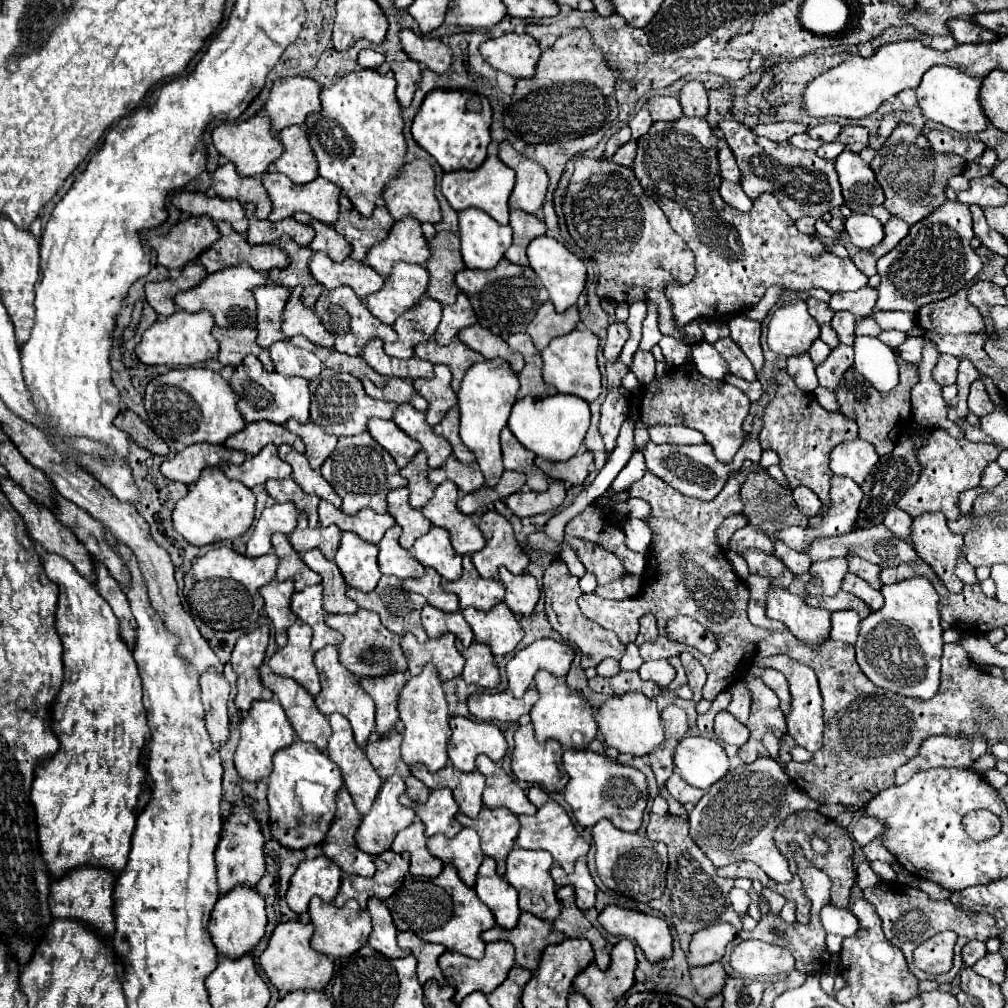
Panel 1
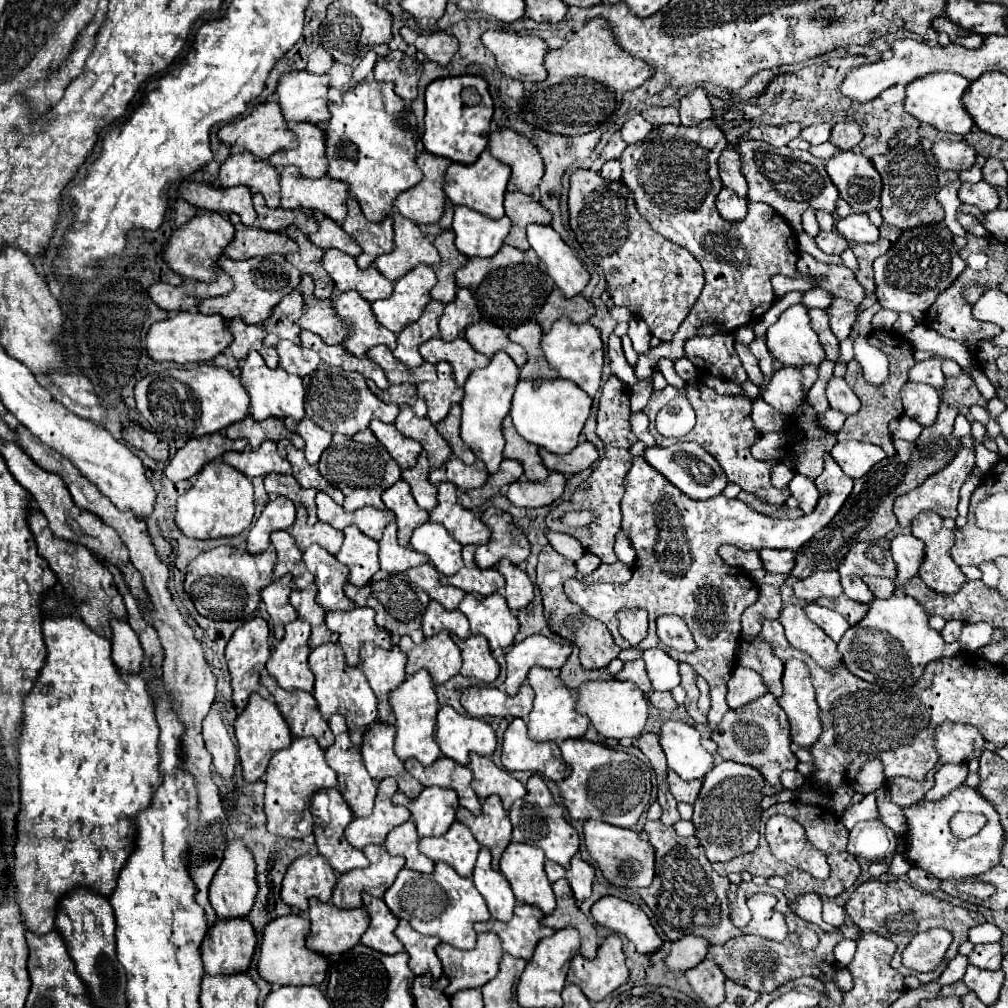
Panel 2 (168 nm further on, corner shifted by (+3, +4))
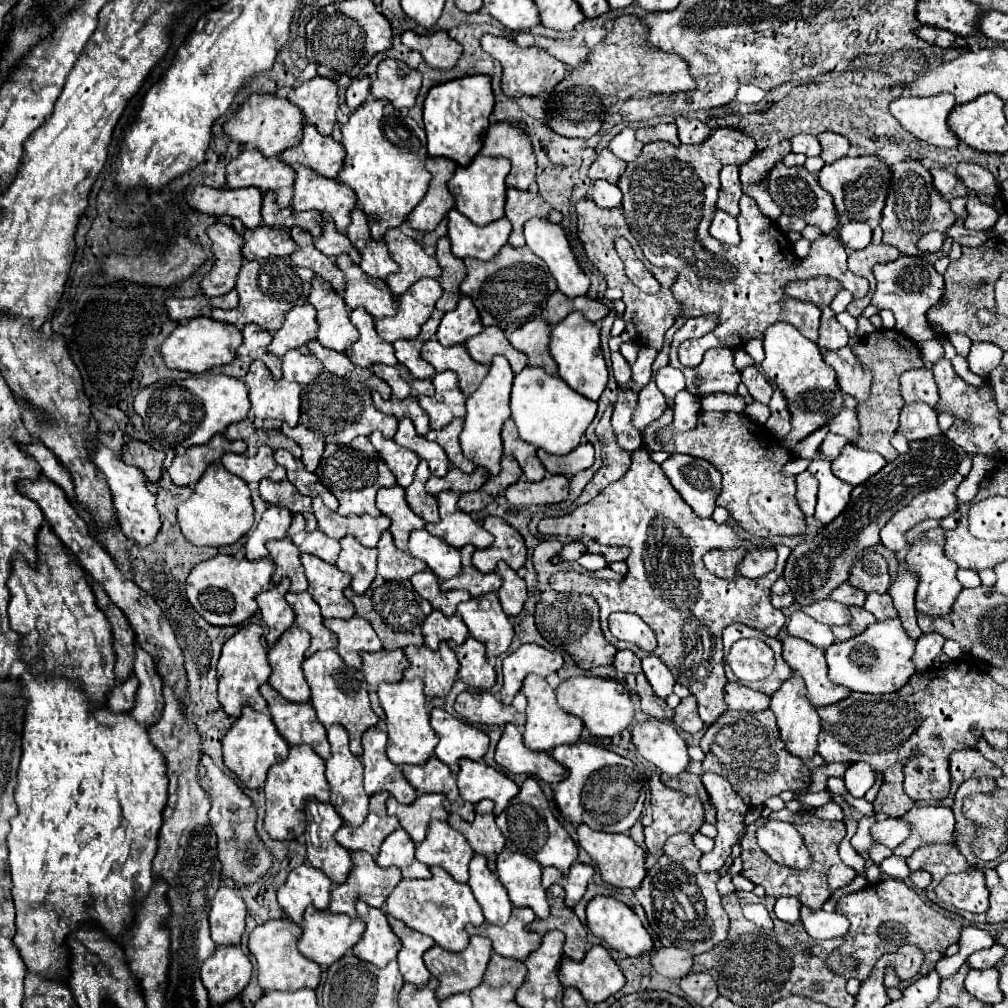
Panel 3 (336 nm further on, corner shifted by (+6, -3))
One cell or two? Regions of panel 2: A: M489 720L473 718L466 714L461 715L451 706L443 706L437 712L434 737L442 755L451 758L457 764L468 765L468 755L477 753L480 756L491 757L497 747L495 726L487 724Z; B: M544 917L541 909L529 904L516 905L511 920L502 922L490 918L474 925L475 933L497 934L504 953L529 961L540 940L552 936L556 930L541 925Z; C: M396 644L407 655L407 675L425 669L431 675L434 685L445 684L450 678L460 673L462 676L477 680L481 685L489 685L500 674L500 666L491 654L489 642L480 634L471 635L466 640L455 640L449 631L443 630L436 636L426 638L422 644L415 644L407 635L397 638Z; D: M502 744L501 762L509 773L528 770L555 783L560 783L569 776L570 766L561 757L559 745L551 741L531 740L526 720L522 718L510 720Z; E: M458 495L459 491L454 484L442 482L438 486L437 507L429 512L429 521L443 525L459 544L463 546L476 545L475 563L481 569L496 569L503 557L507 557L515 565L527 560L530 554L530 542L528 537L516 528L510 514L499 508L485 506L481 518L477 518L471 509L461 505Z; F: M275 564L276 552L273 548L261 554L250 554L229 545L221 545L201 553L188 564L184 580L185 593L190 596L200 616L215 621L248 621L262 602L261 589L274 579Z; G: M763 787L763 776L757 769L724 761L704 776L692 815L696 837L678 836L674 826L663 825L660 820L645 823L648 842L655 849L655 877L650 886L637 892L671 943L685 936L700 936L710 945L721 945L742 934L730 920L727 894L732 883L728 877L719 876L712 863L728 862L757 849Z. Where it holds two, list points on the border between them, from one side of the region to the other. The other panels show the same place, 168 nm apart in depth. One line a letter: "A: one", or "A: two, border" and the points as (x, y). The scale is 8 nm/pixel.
A: one
B: one
C: two, border (456, 640), (455, 642), (461, 657), (460, 672)
D: one
E: two, border (480, 518), (489, 528), (490, 536), (485, 543), (477, 547)
F: one
G: two, border (696, 836), (704, 850), (704, 854), (712, 862)

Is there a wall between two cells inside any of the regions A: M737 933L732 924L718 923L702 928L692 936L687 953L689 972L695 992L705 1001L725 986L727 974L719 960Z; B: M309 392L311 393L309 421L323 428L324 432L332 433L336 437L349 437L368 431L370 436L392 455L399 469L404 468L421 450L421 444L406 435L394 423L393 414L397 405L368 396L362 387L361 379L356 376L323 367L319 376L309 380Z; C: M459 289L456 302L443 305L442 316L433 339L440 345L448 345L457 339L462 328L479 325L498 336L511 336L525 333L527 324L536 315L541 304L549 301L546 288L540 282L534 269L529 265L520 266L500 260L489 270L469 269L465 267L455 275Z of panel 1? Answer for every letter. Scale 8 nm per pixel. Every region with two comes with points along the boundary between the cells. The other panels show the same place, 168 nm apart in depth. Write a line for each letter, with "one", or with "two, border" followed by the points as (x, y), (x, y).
A: two, border (718, 961), (704, 965), (690, 967)
B: two, border (392, 419), (373, 416), (366, 423), (367, 430)
C: two, border (459, 291), (463, 291), (468, 298), (469, 304), (475, 313), (477, 324)

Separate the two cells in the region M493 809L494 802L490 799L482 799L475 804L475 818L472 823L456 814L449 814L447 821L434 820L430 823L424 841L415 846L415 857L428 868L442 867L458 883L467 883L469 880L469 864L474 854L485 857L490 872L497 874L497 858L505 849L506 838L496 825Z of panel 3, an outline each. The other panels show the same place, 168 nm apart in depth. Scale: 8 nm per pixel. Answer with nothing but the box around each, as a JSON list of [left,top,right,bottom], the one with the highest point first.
[[447,799,506,874],[415,821,474,883]]

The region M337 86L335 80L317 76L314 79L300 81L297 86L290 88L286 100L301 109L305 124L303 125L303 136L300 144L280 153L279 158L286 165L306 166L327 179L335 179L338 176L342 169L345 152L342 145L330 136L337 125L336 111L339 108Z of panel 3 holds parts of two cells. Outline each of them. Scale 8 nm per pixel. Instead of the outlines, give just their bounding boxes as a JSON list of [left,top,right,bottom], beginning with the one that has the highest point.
[[286,76,337,136],[279,125,345,179]]

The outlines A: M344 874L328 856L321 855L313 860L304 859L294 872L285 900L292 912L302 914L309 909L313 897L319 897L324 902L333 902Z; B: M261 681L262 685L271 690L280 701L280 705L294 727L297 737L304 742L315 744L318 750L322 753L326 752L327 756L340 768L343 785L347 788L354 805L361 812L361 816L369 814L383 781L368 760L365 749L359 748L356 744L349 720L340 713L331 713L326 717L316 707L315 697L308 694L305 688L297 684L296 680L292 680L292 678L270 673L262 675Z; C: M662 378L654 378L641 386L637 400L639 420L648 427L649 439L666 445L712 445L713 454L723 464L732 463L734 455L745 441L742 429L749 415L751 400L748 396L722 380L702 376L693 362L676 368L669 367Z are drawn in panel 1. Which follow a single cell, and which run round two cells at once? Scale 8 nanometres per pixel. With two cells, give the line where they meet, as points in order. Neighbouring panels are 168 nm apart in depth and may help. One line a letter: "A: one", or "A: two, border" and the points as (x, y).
A: one
B: two, border (327, 717), (330, 733), (325, 747), (326, 751)
C: two, border (648, 427), (655, 424), (679, 422), (699, 431), (706, 442)

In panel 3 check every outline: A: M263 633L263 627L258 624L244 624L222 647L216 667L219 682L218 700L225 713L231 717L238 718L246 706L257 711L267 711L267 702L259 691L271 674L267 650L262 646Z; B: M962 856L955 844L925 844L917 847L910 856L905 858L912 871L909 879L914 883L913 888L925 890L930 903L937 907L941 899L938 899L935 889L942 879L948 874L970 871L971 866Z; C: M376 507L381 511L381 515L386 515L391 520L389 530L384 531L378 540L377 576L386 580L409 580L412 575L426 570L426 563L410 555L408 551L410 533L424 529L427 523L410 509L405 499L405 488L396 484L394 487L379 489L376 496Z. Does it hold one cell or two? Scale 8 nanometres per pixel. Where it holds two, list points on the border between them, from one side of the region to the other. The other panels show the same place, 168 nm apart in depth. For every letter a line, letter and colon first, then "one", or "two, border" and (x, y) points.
A: one
B: two, border (912, 872), (922, 869), (930, 875), (931, 881), (925, 889)
C: two, border (389, 529), (393, 543), (398, 548), (407, 551)

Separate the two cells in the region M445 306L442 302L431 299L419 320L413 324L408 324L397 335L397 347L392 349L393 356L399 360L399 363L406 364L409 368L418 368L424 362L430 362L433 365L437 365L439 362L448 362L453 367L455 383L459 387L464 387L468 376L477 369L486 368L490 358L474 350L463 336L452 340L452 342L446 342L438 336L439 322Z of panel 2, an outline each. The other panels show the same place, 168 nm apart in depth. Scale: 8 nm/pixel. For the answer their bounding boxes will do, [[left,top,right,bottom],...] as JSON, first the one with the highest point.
[[392,299,445,368],[419,336,490,387]]

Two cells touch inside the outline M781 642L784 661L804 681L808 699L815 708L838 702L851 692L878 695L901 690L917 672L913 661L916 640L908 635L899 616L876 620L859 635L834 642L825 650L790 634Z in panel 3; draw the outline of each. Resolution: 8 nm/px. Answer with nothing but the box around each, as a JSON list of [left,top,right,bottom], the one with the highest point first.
[[825,616,917,695],[781,634,851,707]]

